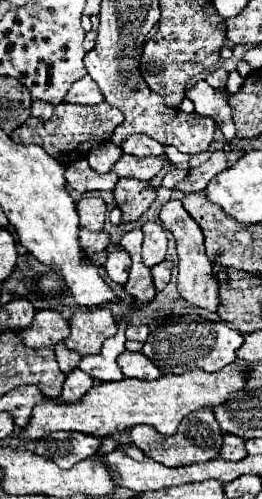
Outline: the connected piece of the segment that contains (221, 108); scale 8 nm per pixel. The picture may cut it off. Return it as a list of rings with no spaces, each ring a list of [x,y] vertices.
[[[197,80],[193,88],[187,90],[187,98],[195,104],[197,114],[205,114],[213,118],[227,140],[233,140],[235,136],[235,124],[231,120],[231,106],[227,104],[227,96],[223,90],[211,88],[205,80]]]

